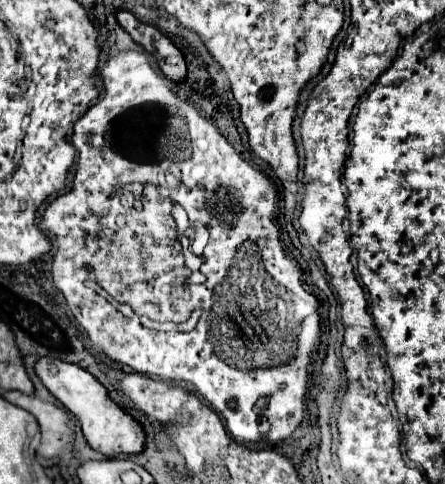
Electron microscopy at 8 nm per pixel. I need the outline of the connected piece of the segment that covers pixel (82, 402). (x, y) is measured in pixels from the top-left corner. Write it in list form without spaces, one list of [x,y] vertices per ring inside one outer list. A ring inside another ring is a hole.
[[[42,357],[36,363],[36,373],[42,379],[42,383],[48,387],[48,391],[78,417],[84,437],[92,449],[104,453],[106,457],[132,455],[144,451],[146,447],[144,427],[130,413],[126,413],[120,405],[116,405],[110,399],[106,387],[94,375],[80,369],[78,365],[58,361],[58,359],[46,359],[46,357]]]

